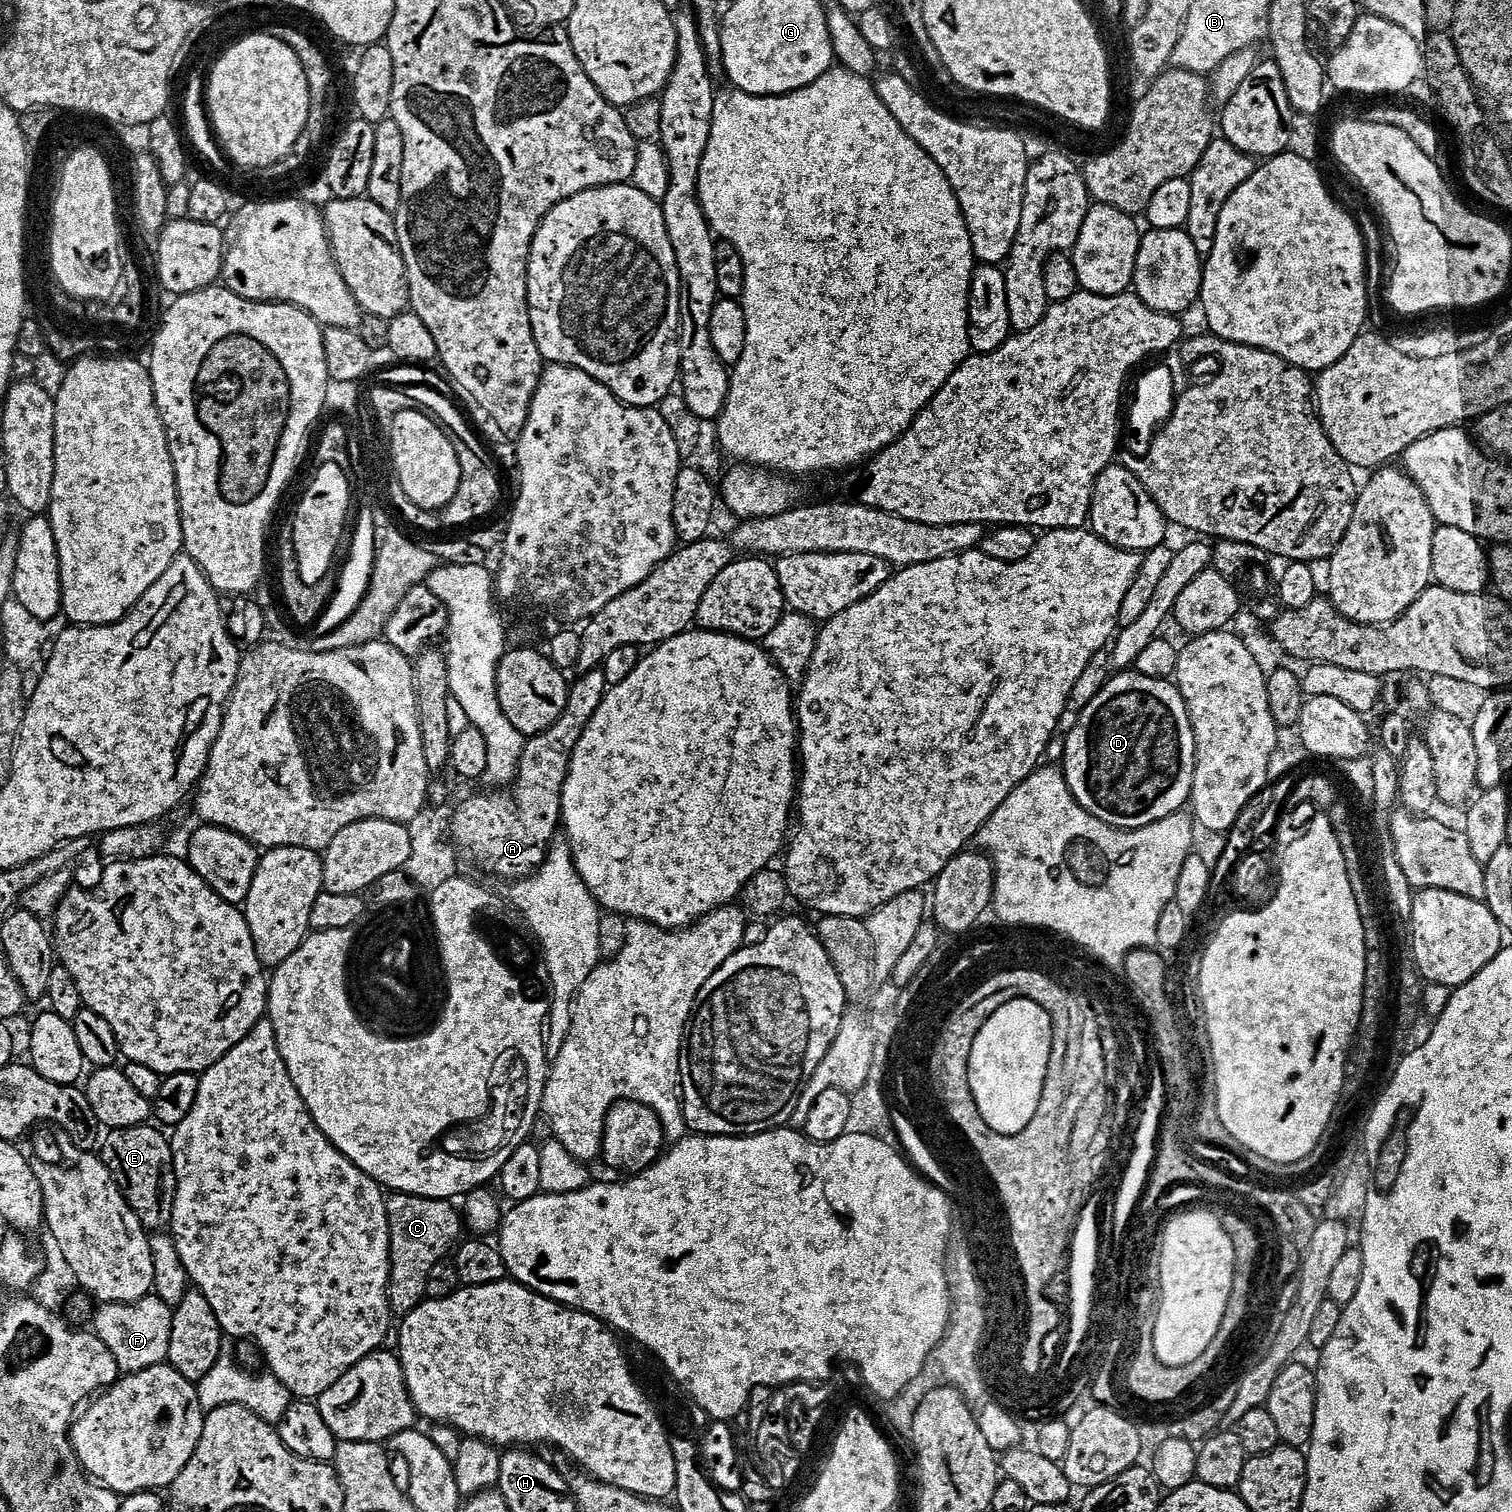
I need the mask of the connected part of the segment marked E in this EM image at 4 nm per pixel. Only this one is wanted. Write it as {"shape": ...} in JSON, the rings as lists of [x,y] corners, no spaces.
{"shape":[[[152,1124],[140,1125],[130,1128],[107,1129],[102,1134],[101,1160],[111,1176],[114,1178],[115,1184],[118,1186],[126,1202],[135,1210],[136,1216],[145,1229],[158,1230],[166,1222],[167,1216],[171,1211],[171,1190],[172,1190],[172,1154],[169,1137],[162,1134],[159,1127],[154,1128]]]}

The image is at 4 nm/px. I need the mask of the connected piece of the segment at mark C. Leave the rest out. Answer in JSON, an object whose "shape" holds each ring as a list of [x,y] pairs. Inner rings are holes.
{"shape":[[[401,1192],[387,1197],[386,1240],[396,1246],[396,1288],[404,1288],[404,1276],[415,1276],[412,1268],[416,1268],[420,1260],[427,1260],[431,1266],[435,1265],[439,1256],[453,1247],[454,1241],[461,1235],[462,1220],[457,1209],[455,1212],[452,1206],[447,1200],[407,1196]]]}

